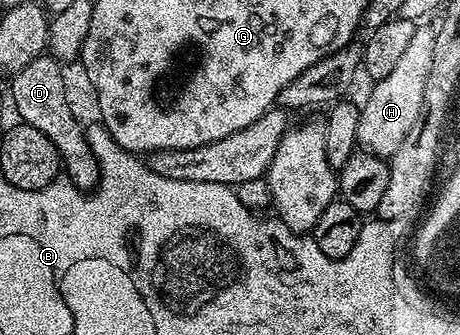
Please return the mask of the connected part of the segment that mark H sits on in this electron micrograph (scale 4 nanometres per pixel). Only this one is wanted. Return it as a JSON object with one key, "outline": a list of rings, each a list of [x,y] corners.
{"outline":[[[421,24],[416,27],[414,36],[404,49],[400,61],[396,62],[396,67],[387,76],[374,81],[373,91],[368,97],[367,104],[360,108],[359,132],[357,141],[362,151],[375,154],[378,158],[390,159],[395,152],[399,152],[399,144],[407,137],[407,132],[415,128],[415,124],[422,121],[421,110],[423,108],[423,92],[427,88],[427,72],[431,72],[431,60],[433,59],[433,49],[435,48],[435,30],[429,24]]]}

